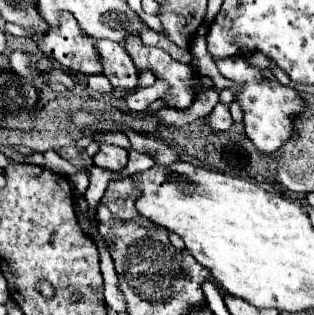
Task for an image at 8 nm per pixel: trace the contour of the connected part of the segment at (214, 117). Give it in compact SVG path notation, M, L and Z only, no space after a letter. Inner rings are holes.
M223 103L215 105L215 109L209 113L207 117L207 125L215 131L227 131L231 125L233 125L233 119L231 119L231 113L229 113L229 107L225 107Z

